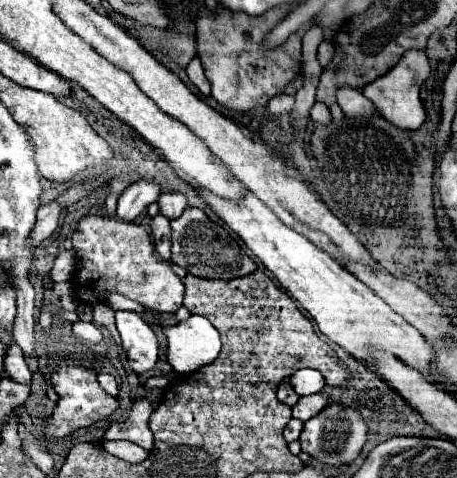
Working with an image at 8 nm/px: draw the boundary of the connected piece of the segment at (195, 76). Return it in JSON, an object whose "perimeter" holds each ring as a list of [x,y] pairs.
{"perimeter":[[[194,57],[194,59],[188,63],[186,73],[188,73],[190,81],[200,89],[202,95],[210,95],[210,83],[208,83],[208,79],[206,79],[206,75],[204,75],[204,69],[202,69],[202,63],[200,63],[198,57]]]}

